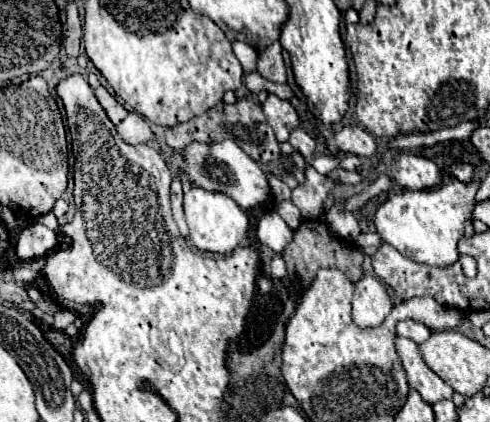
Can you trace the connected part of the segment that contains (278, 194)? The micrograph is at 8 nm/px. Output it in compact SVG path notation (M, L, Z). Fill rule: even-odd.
M267 173L266 177L271 187L271 193L275 199L291 199L291 189L283 181L271 173Z

